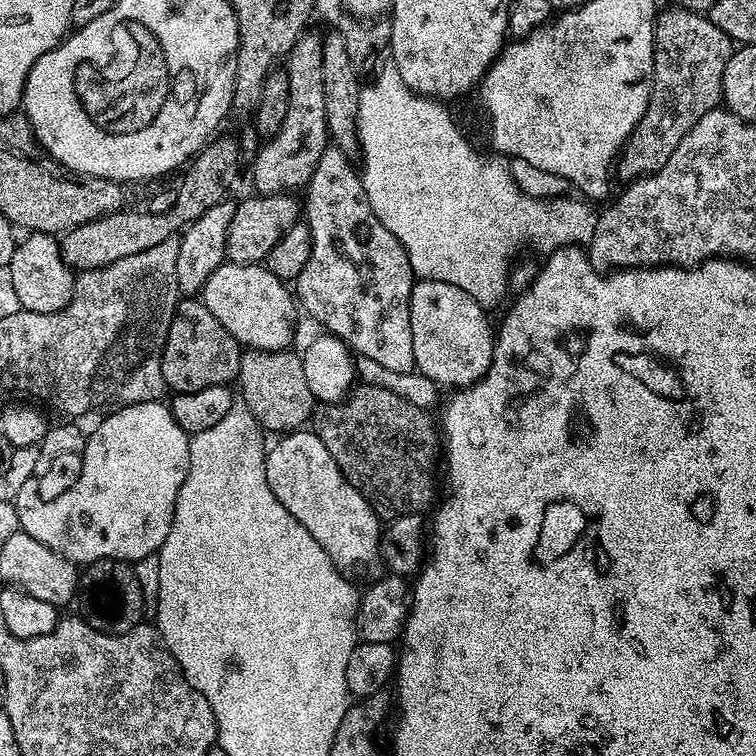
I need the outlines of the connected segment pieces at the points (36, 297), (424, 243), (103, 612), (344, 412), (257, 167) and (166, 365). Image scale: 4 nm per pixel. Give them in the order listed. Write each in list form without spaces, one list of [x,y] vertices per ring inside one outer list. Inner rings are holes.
[[[33,232],[17,243],[14,258],[8,264],[14,290],[18,293],[21,309],[38,314],[54,314],[72,301],[76,289],[73,269],[63,260],[61,241],[47,232]]]
[[[387,66],[372,81],[365,83],[361,90],[361,101],[359,103],[357,118],[357,134],[359,136],[359,155],[364,155],[364,168],[362,164],[362,179],[366,198],[370,198],[370,210],[402,242],[406,254],[410,258],[413,277],[421,280],[434,279],[435,282],[448,282],[453,286],[458,286],[461,290],[466,290],[467,294],[480,303],[487,310],[492,310],[496,303],[504,296],[504,291],[508,288],[508,267],[512,264],[512,259],[529,244],[532,248],[537,248],[543,254],[551,254],[558,251],[559,248],[571,248],[573,246],[587,245],[588,241],[594,238],[594,230],[598,226],[598,212],[587,199],[572,196],[556,196],[553,200],[547,200],[544,196],[528,197],[520,189],[518,181],[512,177],[512,172],[508,169],[509,161],[501,158],[499,155],[483,156],[482,153],[476,152],[476,148],[460,133],[458,125],[452,121],[452,116],[447,112],[445,105],[441,101],[433,100],[427,96],[420,96],[412,90],[410,86],[402,80],[402,74],[396,67]]]
[[[96,560],[83,569],[78,585],[78,605],[82,619],[102,634],[126,634],[145,619],[142,587],[131,563],[122,560]]]
[[[369,384],[359,385],[355,387],[352,392],[348,394],[342,401],[336,401],[334,403],[326,404],[319,403],[314,409],[312,419],[310,421],[310,428],[313,428],[315,436],[318,438],[323,451],[330,454],[332,458],[332,464],[339,469],[342,476],[346,478],[348,482],[355,489],[367,497],[368,504],[375,510],[376,514],[383,521],[397,520],[398,517],[406,517],[412,515],[421,515],[423,511],[429,510],[435,505],[438,495],[436,496],[436,468],[438,472],[438,465],[442,454],[442,438],[435,424],[434,420],[429,417],[429,411],[427,409],[415,406],[406,398],[401,398],[398,394],[393,394],[390,390],[385,390],[382,387],[374,387]]]
[[[305,31],[286,57],[286,71],[290,82],[290,110],[286,110],[286,122],[282,122],[282,130],[272,136],[252,160],[252,184],[256,187],[253,189],[261,196],[279,192],[292,194],[297,191],[295,188],[303,189],[314,174],[314,166],[318,166],[318,158],[322,158],[322,154],[330,146],[322,82],[323,39],[321,33],[312,31]]]
[[[186,298],[168,324],[162,354],[165,387],[173,393],[193,393],[207,386],[231,385],[240,375],[242,345],[199,299]]]

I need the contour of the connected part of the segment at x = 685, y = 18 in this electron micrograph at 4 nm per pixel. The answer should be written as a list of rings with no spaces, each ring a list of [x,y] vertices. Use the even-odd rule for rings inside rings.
[[[669,6],[656,17],[656,49],[652,93],[646,110],[624,143],[618,160],[618,172],[624,182],[648,176],[662,166],[678,142],[702,118],[721,103],[724,94],[724,71],[734,51],[734,41],[707,15],[688,8]]]

